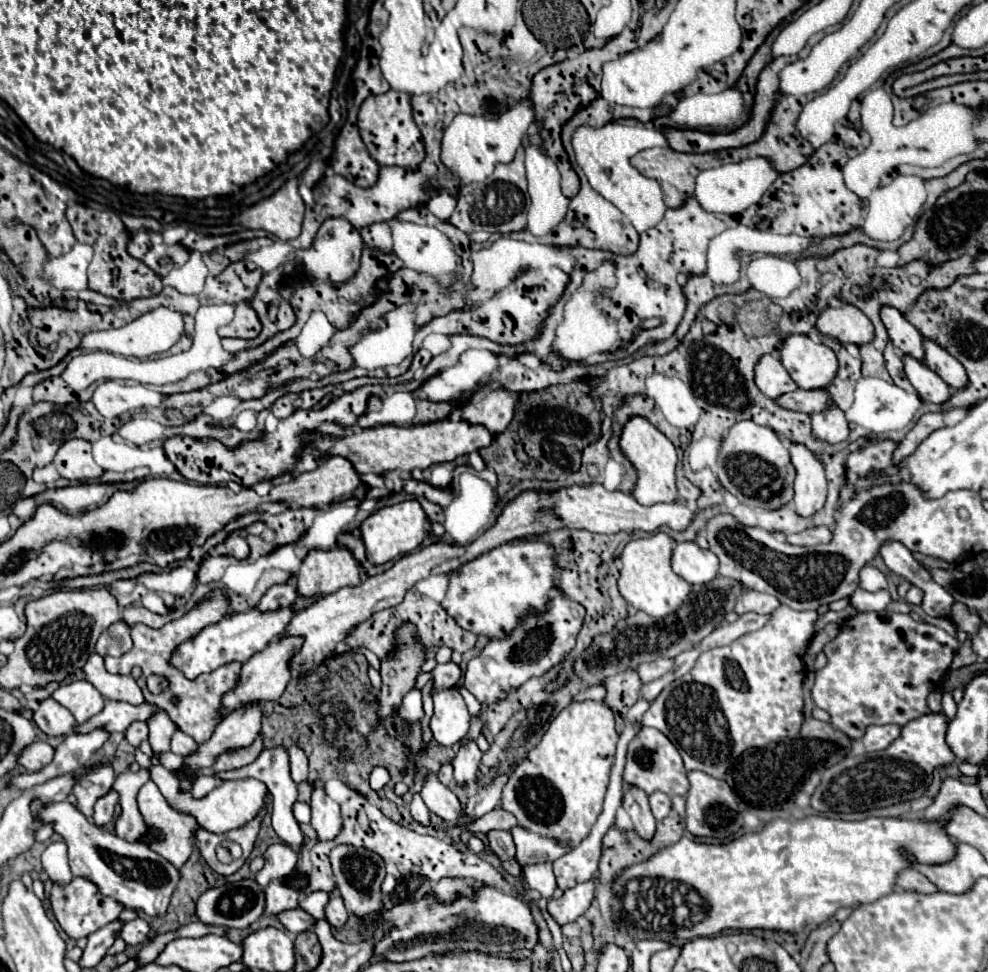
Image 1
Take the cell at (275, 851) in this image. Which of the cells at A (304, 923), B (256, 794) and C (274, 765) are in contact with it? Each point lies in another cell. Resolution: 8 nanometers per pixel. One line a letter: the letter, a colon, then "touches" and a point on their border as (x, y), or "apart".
A: apart
B: apart
C: touches (287, 845)

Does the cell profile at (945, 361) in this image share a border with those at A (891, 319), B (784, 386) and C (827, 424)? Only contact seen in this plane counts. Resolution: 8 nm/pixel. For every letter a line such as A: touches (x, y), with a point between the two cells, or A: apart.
A: touches (923, 350)
B: apart
C: apart

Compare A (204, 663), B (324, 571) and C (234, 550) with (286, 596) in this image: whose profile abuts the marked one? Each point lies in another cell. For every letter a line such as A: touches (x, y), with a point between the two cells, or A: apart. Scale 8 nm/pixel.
A: touches (272, 610)
B: touches (295, 587)
C: apart

